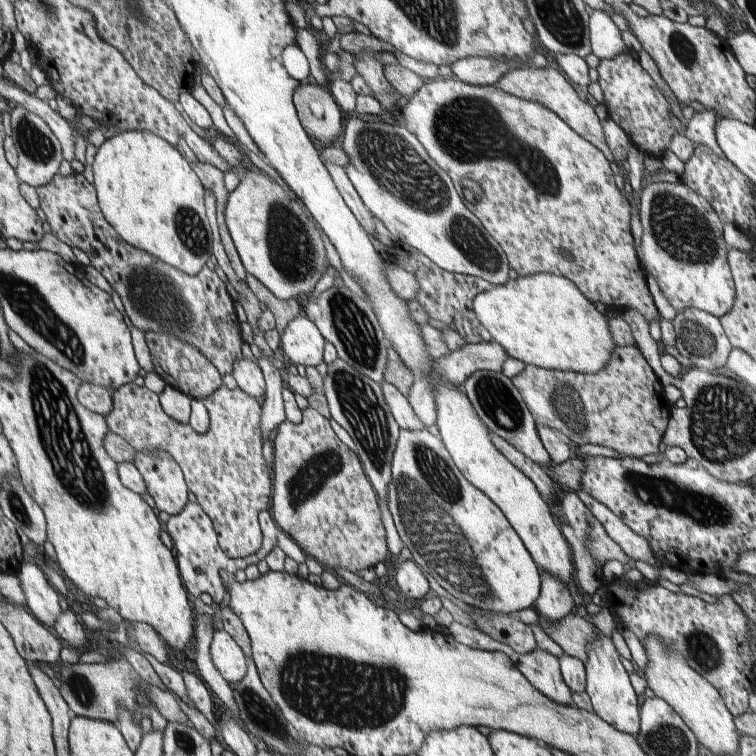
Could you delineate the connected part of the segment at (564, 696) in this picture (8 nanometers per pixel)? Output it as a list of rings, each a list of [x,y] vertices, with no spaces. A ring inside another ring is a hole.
[[[504,645],[501,650],[518,664],[520,670],[541,693],[563,705],[574,704],[571,689],[568,688],[561,672],[558,657],[539,647],[528,654],[520,654]]]

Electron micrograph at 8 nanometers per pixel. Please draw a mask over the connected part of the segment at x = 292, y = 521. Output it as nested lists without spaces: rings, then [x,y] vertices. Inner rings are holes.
[[[308,407],[299,423],[288,420],[280,423],[274,431],[273,447],[275,459],[275,500],[270,512],[277,525],[288,533],[301,549],[313,556],[324,569],[346,568],[354,573],[368,570],[376,564],[388,564],[386,556],[386,538],[384,538],[384,522],[380,520],[378,502],[374,487],[365,468],[346,444],[334,434],[328,418],[324,418],[318,410]]]

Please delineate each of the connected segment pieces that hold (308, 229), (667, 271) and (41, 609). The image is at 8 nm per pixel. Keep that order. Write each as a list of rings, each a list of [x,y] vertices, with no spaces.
[[[248,170],[237,188],[229,194],[225,206],[225,221],[245,269],[254,275],[276,298],[287,301],[310,294],[318,280],[328,272],[328,252],[311,213],[280,183],[264,171]]]
[[[682,182],[643,183],[639,216],[642,224],[642,265],[656,278],[676,312],[696,307],[721,317],[730,312],[735,284],[724,241],[723,222],[712,205]]]
[[[24,561],[16,576],[20,579],[26,595],[28,611],[54,632],[55,621],[63,611],[58,601],[58,593],[50,586],[42,570],[30,562]]]

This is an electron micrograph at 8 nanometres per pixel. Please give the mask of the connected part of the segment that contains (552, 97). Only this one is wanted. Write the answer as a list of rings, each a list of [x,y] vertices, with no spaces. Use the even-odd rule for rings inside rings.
[[[553,64],[538,68],[536,65],[520,66],[508,70],[506,74],[499,77],[496,84],[504,89],[504,92],[511,93],[514,96],[534,101],[547,106],[552,109],[562,120],[567,122],[580,136],[583,136],[586,140],[595,144],[606,156],[608,160],[616,162],[615,156],[612,156],[612,151],[609,146],[606,146],[605,130],[602,130],[602,124],[600,124],[600,118],[596,116],[594,107],[590,104],[586,104],[574,90],[574,86],[564,78],[564,74],[561,70],[555,67]]]

